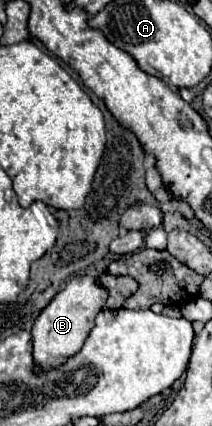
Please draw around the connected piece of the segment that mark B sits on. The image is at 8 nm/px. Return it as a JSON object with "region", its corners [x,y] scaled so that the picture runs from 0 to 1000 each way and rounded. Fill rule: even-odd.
{"region":[[[354,648],[316,662],[316,671],[203,723],[203,732],[175,742],[156,765],[156,840],[175,854],[278,859],[307,850],[307,840],[335,840],[382,822],[401,793],[420,789],[420,775],[439,770],[448,742],[495,723],[514,685],[505,676],[439,648]]]}

